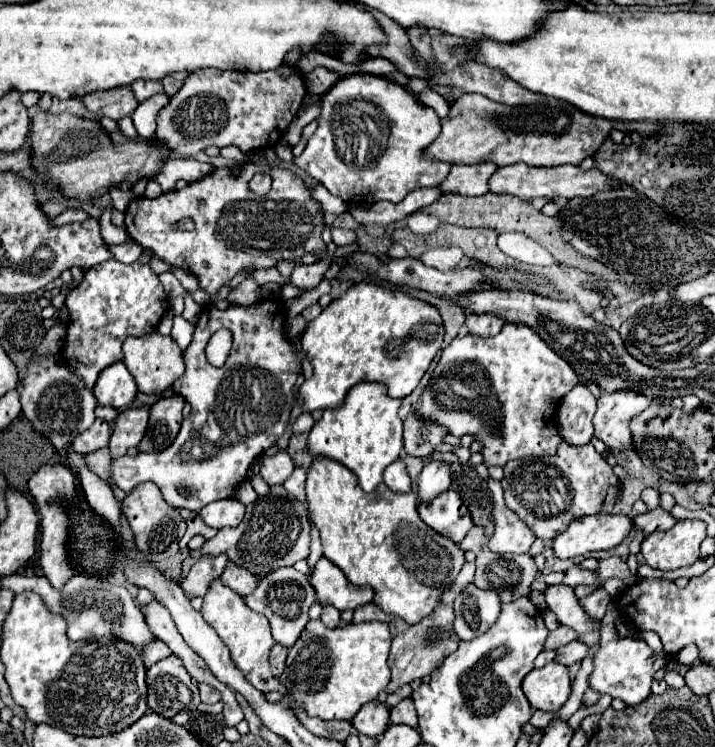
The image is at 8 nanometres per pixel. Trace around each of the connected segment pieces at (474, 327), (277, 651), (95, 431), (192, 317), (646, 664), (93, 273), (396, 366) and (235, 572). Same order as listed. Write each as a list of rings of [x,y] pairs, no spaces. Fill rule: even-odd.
[[[467,313],[465,325],[467,325],[469,335],[487,339],[487,337],[497,335],[497,331],[501,331],[501,327],[505,323],[503,323],[503,319],[495,319],[495,315],[471,315],[471,313]]]
[[[273,645],[273,649],[271,649],[271,655],[269,655],[269,667],[271,667],[271,673],[277,677],[277,675],[281,675],[281,671],[283,671],[283,663],[285,663],[285,659],[287,659],[287,649],[283,647],[283,645]]]
[[[95,419],[95,423],[87,431],[83,431],[79,435],[79,439],[75,439],[75,443],[71,447],[73,447],[75,453],[83,453],[85,455],[85,453],[91,453],[91,451],[107,447],[109,435],[111,435],[109,423],[103,421],[103,419]]]
[[[187,291],[185,293],[185,311],[183,311],[183,317],[187,319],[187,321],[191,321],[191,323],[195,323],[197,321],[197,317],[199,317],[199,311],[201,311],[201,307],[193,301],[193,297],[191,297],[191,293]]]
[[[611,599],[603,617],[603,631],[601,631],[601,639],[599,639],[599,649],[593,657],[593,673],[589,675],[589,687],[601,695],[611,695],[611,697],[621,699],[629,707],[637,707],[651,695],[653,675],[665,663],[669,663],[669,659],[667,659],[667,655],[655,657],[651,647],[643,639],[617,637],[615,620],[618,615],[617,604],[615,600]]]
[[[105,261],[99,267],[89,269],[85,273],[83,283],[67,295],[65,303],[69,307],[71,321],[69,321],[65,343],[61,347],[61,355],[63,355],[63,361],[67,363],[67,367],[71,367],[87,383],[87,387],[93,387],[99,371],[103,371],[111,363],[117,363],[123,359],[121,345],[123,345],[125,337],[149,335],[151,331],[157,329],[157,323],[161,321],[161,317],[169,309],[169,299],[163,293],[163,287],[161,287],[157,275],[147,265],[141,265],[141,263],[125,265],[119,261]]]
[[[357,283],[347,289],[339,299],[323,309],[323,313],[307,325],[307,331],[301,339],[301,349],[313,365],[313,377],[309,377],[299,387],[299,397],[303,401],[303,411],[325,411],[335,409],[345,403],[349,389],[357,383],[383,383],[387,395],[393,399],[407,397],[425,375],[429,363],[443,343],[443,323],[439,311],[419,299],[413,299],[401,291],[391,291],[371,283]]]
[[[227,565],[225,571],[221,573],[221,581],[227,587],[231,587],[235,593],[239,593],[241,597],[251,595],[259,583],[259,579],[251,571],[237,567],[237,565]]]

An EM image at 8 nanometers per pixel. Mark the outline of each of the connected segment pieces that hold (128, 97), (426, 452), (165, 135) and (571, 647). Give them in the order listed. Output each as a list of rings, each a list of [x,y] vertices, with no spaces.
[[[119,87],[111,91],[97,91],[81,97],[81,103],[93,117],[109,117],[113,121],[119,121],[123,117],[131,117],[137,109],[137,99],[133,97],[131,87]]]
[[[413,411],[405,419],[405,435],[403,435],[403,449],[413,457],[429,457],[433,447],[443,441],[447,429],[437,427],[437,423],[427,423],[413,415]]]
[[[293,65],[259,73],[199,69],[159,111],[157,141],[177,157],[195,157],[207,147],[227,145],[235,145],[243,153],[271,149],[285,135],[305,93],[305,79]]]
[[[575,639],[575,641],[571,641],[571,643],[567,643],[567,645],[563,645],[563,647],[557,649],[555,661],[561,663],[561,665],[565,665],[565,667],[569,667],[573,663],[581,663],[587,657],[587,653],[589,653],[589,647],[583,641]]]

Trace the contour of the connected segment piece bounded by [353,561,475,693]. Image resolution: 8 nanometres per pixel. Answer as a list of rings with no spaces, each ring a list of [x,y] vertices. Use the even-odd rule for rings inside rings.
[[[465,563],[459,577],[455,579],[455,583],[449,587],[447,595],[443,595],[443,603],[439,609],[435,609],[431,615],[427,615],[425,619],[421,619],[417,625],[409,625],[409,623],[403,623],[403,619],[399,617],[393,617],[393,615],[387,615],[383,611],[379,611],[379,607],[373,607],[373,603],[365,603],[361,607],[355,609],[355,623],[363,623],[363,621],[383,621],[389,625],[389,631],[391,631],[391,651],[389,651],[389,669],[391,669],[391,681],[387,685],[387,693],[393,693],[397,691],[401,685],[409,685],[411,681],[415,679],[423,679],[425,675],[431,675],[441,663],[443,659],[453,653],[459,645],[459,637],[455,635],[453,631],[453,601],[455,597],[459,597],[459,593],[473,581],[473,575],[475,575],[475,563]],[[405,653],[405,659],[407,659],[407,665],[401,669],[397,667],[397,655]]]

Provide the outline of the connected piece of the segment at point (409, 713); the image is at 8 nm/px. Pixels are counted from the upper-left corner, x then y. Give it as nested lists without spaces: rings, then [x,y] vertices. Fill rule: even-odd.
[[[403,699],[399,705],[391,707],[391,723],[393,725],[403,723],[403,725],[409,725],[409,727],[415,727],[415,729],[419,727],[419,723],[417,723],[417,711],[415,711],[411,699]]]

